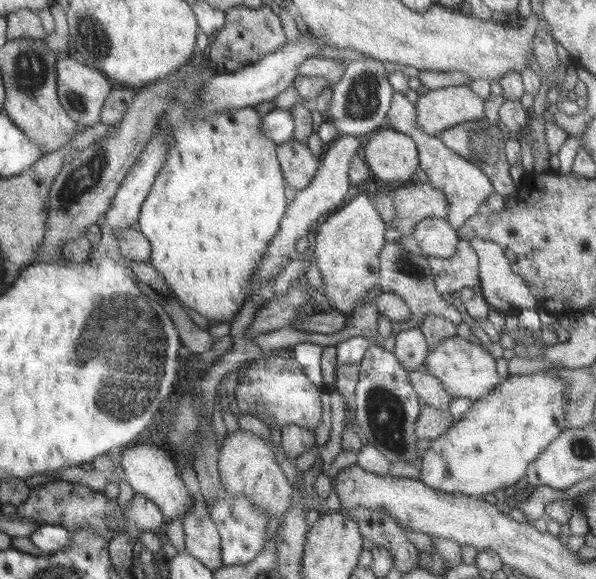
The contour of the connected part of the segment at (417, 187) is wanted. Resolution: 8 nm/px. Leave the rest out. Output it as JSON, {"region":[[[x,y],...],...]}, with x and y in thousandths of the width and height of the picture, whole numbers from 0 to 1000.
{"region":[[[700,313],[659,330],[664,378],[649,385],[669,408],[688,408],[703,383],[715,377],[750,378],[752,345],[745,328],[725,321],[721,314]]]}

